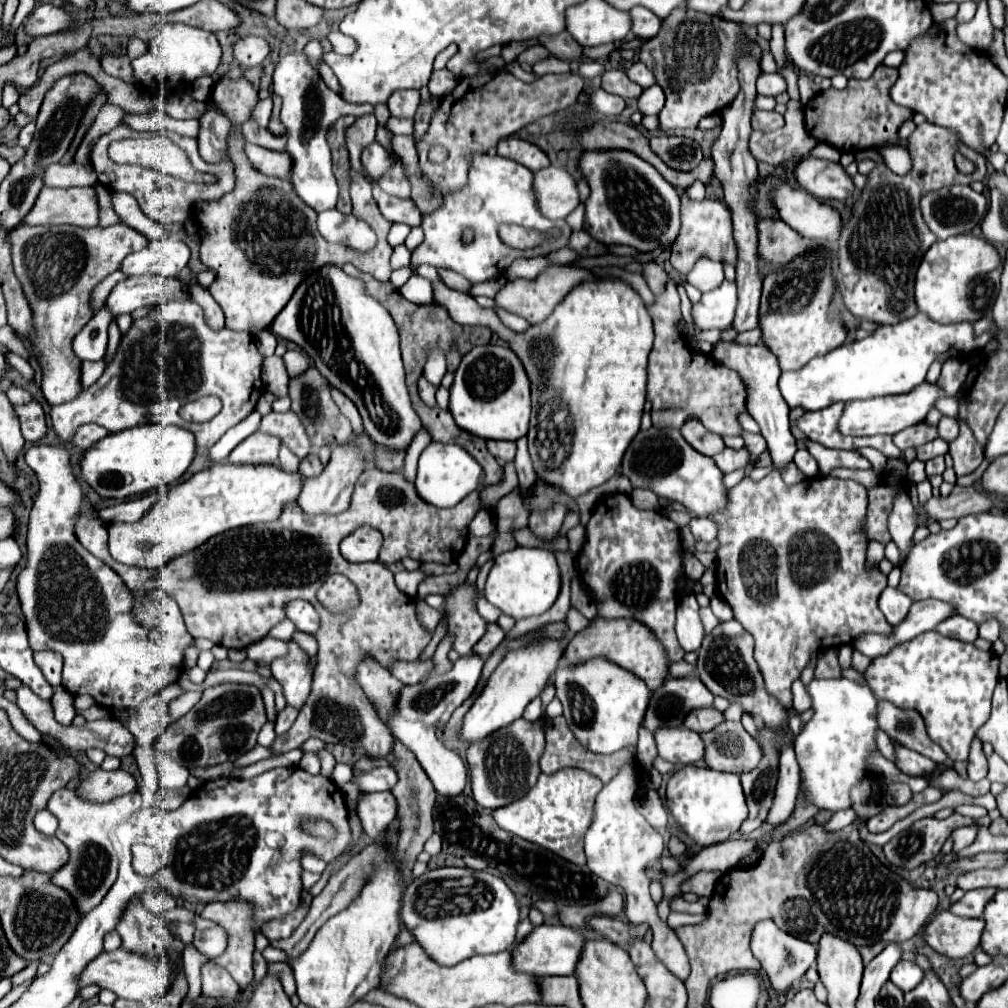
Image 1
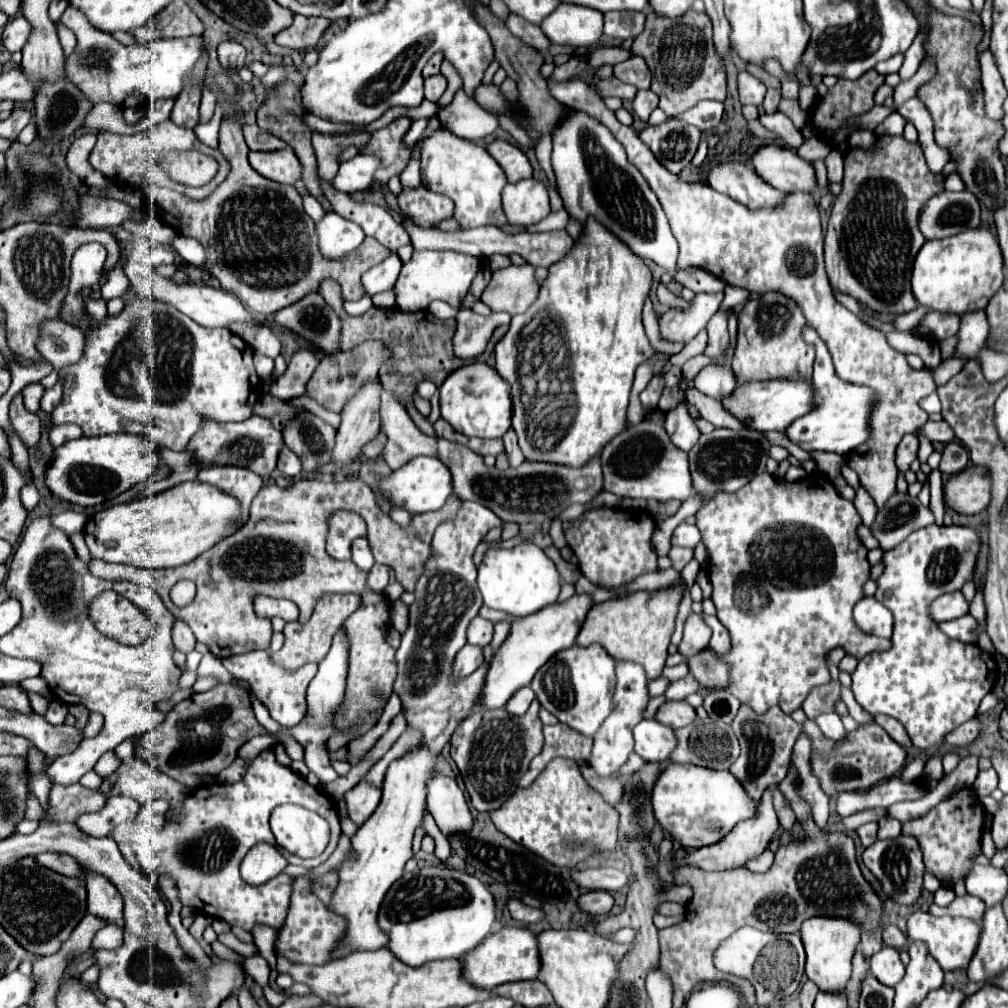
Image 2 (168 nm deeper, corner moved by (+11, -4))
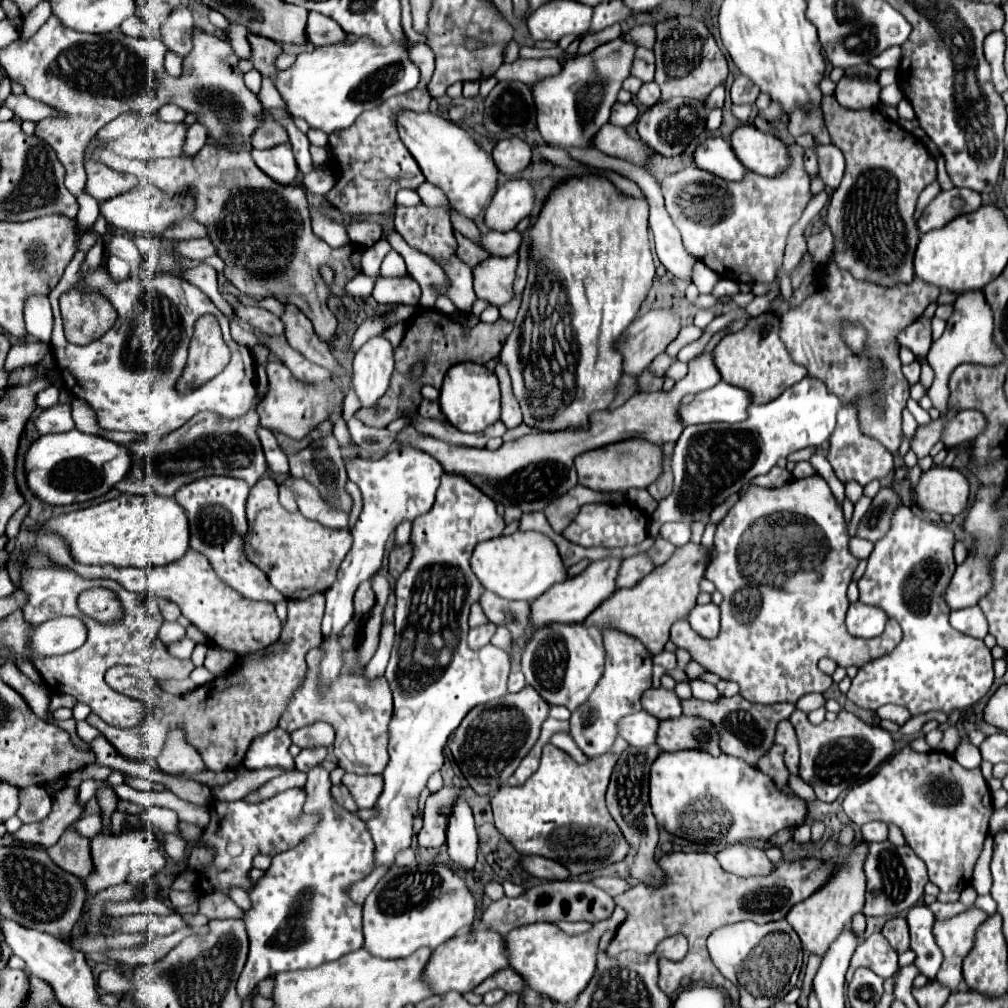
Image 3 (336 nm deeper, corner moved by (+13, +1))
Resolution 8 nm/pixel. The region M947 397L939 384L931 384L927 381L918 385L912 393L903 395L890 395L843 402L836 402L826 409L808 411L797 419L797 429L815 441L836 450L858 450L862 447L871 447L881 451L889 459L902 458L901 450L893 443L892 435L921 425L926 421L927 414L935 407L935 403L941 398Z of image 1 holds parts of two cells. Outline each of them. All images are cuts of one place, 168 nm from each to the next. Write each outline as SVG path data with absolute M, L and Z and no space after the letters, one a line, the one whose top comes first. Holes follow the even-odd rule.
M924 381L912 393L847 401L843 415L839 419L839 432L843 433L843 436L874 436L877 434L892 436L903 429L924 423L927 414L935 407L935 403L945 397L947 394L944 394L939 384L934 385Z
M836 402L826 409L808 411L797 419L797 429L815 441L836 450L858 450L862 447L871 447L881 451L889 459L902 458L901 450L893 443L892 436L877 434L874 436L843 436L839 432L839 419L843 415L845 403Z

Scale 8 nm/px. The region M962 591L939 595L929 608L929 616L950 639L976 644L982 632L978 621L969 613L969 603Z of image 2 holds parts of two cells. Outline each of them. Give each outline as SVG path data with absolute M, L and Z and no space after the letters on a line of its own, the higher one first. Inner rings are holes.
M958 590L939 595L929 608L931 619L940 624L944 621L958 619L958 617L963 617L969 613L969 603L962 594L962 591Z
M967 613L963 617L958 617L958 619L940 623L939 628L950 639L956 639L962 641L962 643L976 644L978 636L982 632L978 624L978 621L972 615Z

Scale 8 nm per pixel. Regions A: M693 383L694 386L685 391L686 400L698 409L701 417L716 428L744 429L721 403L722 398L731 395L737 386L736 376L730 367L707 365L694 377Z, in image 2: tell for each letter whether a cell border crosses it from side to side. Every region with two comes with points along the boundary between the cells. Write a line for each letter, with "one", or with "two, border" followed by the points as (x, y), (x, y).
A: two, border (692, 387), (706, 394), (720, 400)

